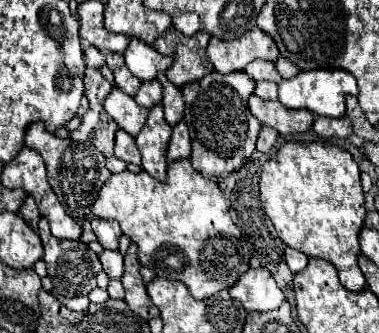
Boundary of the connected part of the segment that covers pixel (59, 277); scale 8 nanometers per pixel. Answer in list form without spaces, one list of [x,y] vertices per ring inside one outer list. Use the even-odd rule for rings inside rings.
[[[42,217],[40,223],[40,239],[44,245],[44,263],[48,267],[48,277],[52,279],[54,287],[62,297],[76,297],[76,295],[88,295],[96,287],[96,275],[102,271],[98,255],[82,241],[68,241],[68,239],[56,239],[50,235],[48,221]]]

